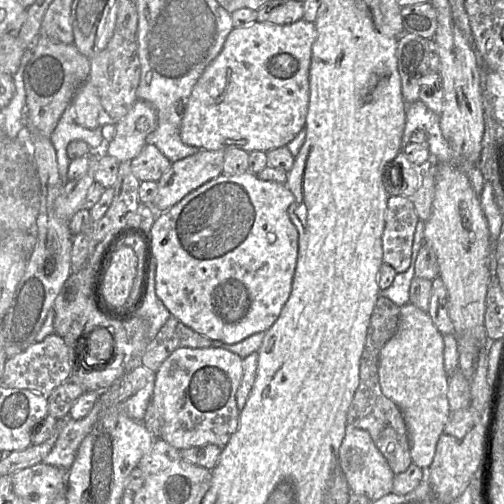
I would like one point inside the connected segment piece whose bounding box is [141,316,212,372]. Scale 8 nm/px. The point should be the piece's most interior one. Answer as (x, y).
(173, 334)

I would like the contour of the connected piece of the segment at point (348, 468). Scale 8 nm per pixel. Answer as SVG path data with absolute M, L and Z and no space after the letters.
M347 423L344 439L339 447L338 466L347 480L351 493L364 495L371 502L393 493L395 474L366 430Z

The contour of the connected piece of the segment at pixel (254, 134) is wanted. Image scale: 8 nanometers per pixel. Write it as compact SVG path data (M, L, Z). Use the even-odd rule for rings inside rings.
M304 19L283 25L256 21L233 28L221 52L192 89L181 121L181 141L200 150L239 148L249 153L286 146L305 127L310 95L309 69L316 38L315 24Z

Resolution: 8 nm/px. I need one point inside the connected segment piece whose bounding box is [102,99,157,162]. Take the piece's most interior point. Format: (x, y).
(132, 130)

